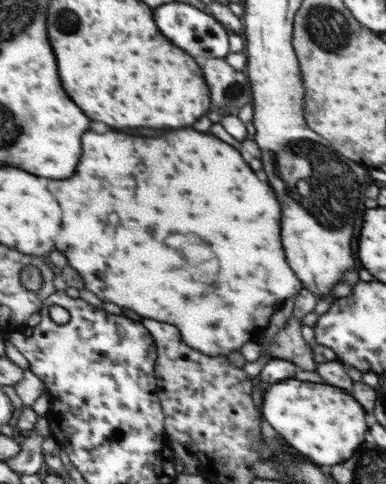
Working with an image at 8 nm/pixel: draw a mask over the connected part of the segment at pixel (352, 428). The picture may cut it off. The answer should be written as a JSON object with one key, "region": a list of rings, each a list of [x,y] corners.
{"region":[[[284,380],[268,386],[263,392],[260,410],[266,422],[286,440],[288,446],[318,466],[344,462],[364,438],[366,422],[360,404],[334,386]]]}

